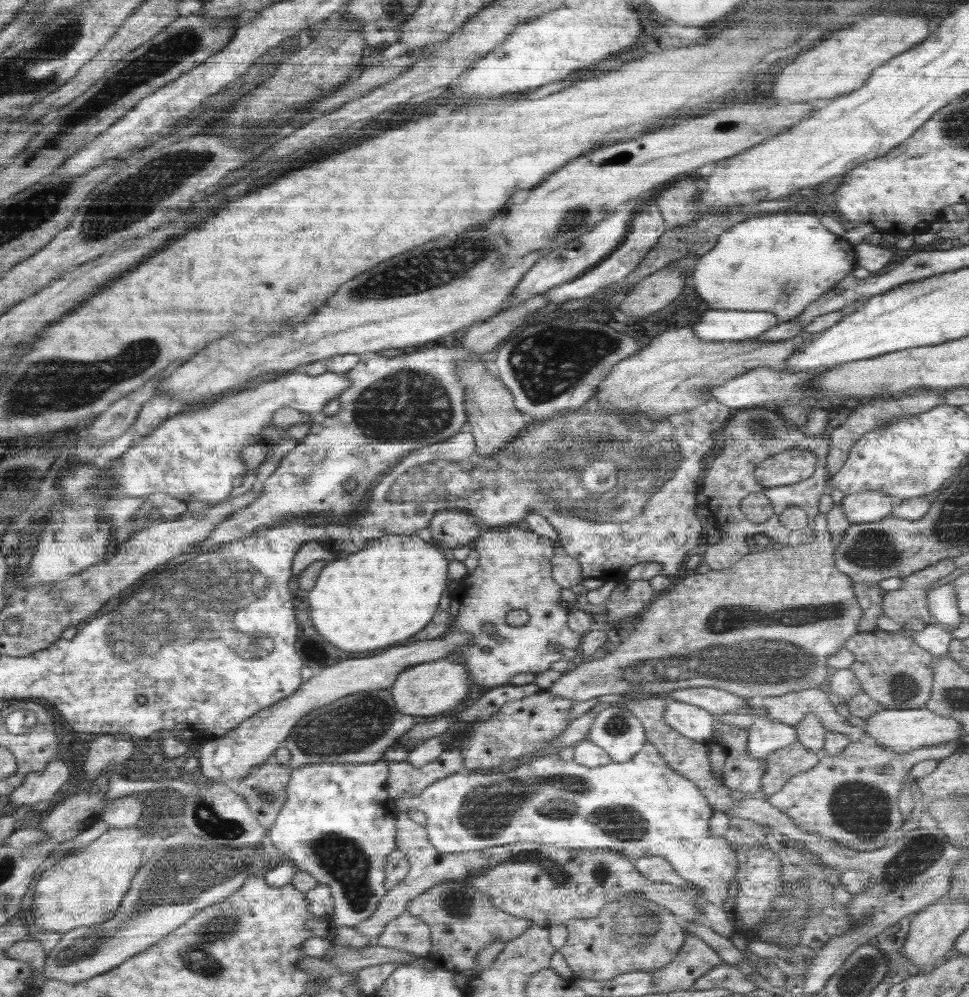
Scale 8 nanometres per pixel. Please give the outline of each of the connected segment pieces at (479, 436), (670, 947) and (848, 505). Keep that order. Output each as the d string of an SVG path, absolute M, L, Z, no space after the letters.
M466 356L463 362L457 364L457 375L467 386L467 409L469 422L476 429L475 442L478 444L478 453L491 456L504 449L509 442L513 442L519 433L529 424L528 416L515 406L515 397L508 387L494 378L484 367L487 357Z
M640 895L612 901L594 918L572 919L566 927L567 941L558 951L578 980L608 981L633 971L652 974L672 962L687 935L670 910Z
M882 492L848 493L840 504L848 524L876 522L887 518L894 506L892 498Z

